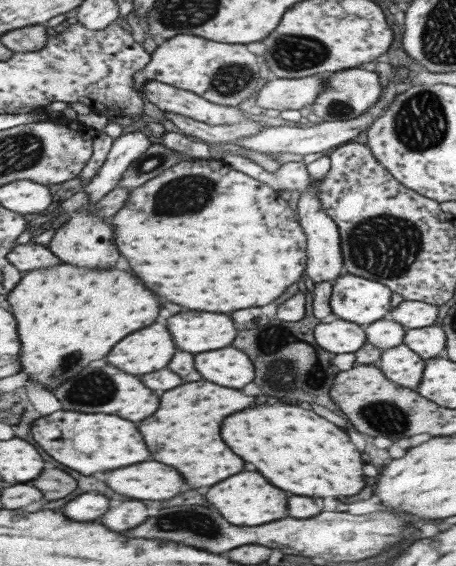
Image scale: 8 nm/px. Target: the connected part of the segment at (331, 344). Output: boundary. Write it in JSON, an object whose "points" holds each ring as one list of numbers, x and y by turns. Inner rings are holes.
{"points":[[336,319,328,323,320,323,315,330,319,348,334,354,356,353,368,342,367,330,355,322]]}

